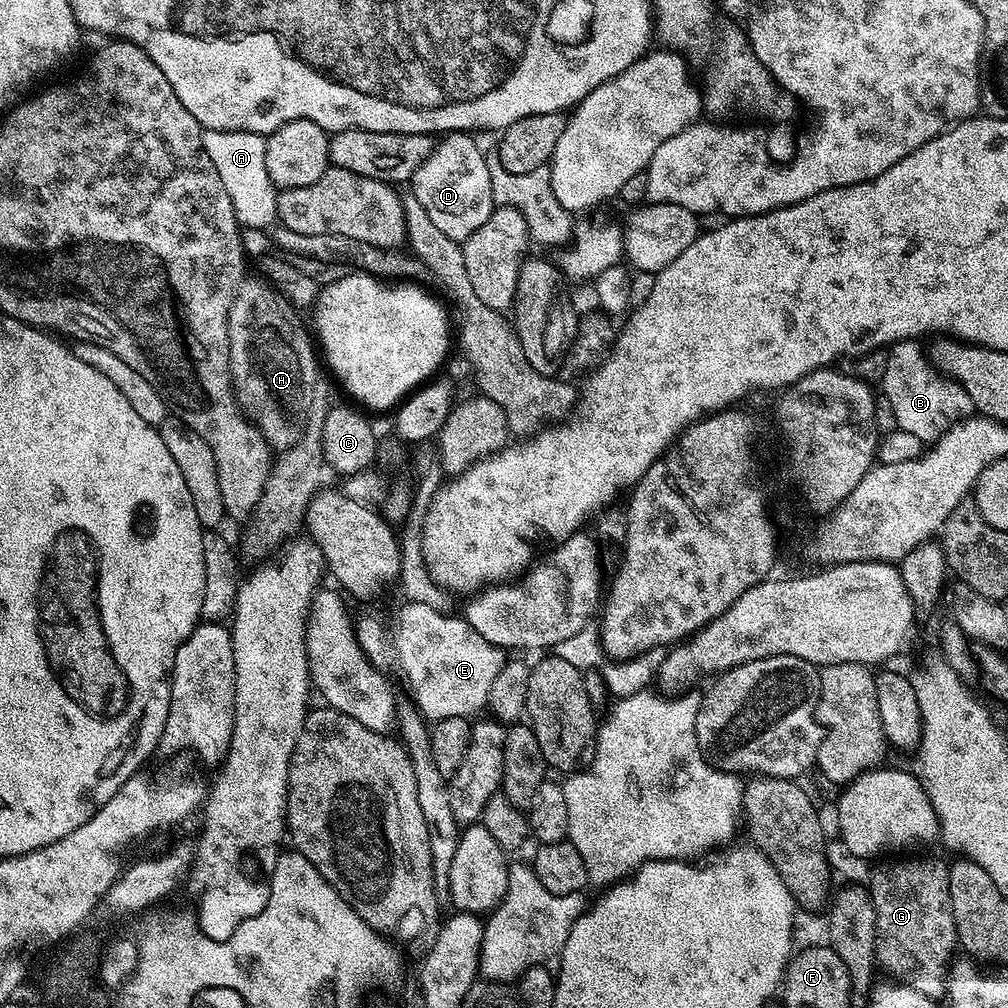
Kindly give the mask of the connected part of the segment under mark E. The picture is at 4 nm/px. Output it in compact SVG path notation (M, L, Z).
M408 602L404 606L392 624L392 632L376 616L368 616L356 624L356 637L369 662L385 673L396 671L408 683L412 691L410 700L425 721L435 722L459 716L475 717L475 712L487 705L494 680L506 663L505 649L486 642L486 638L482 638L482 634L478 634L478 630L471 628L459 615L443 616L438 609L431 608L431 603Z

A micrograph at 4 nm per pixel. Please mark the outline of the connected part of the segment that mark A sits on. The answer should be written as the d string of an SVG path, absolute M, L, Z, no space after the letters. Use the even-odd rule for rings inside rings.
M208 130L204 132L204 149L206 154L210 154L210 162L214 162L214 170L218 170L218 178L222 178L222 186L226 186L226 194L230 194L230 202L236 211L237 221L245 229L264 227L267 229L277 219L278 189L266 174L265 137L259 132Z

